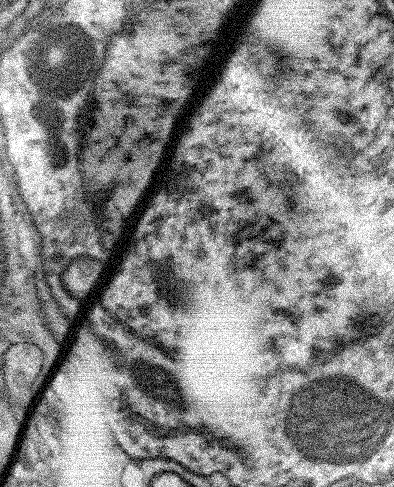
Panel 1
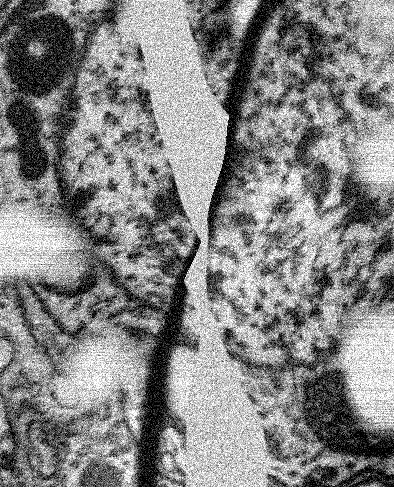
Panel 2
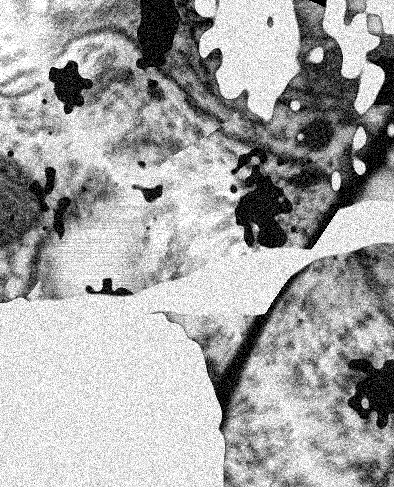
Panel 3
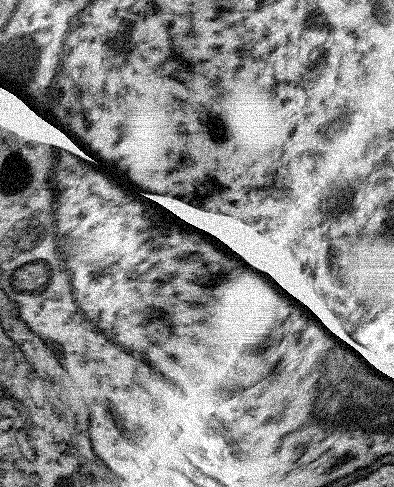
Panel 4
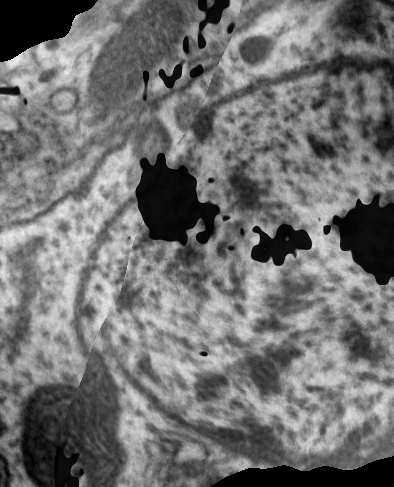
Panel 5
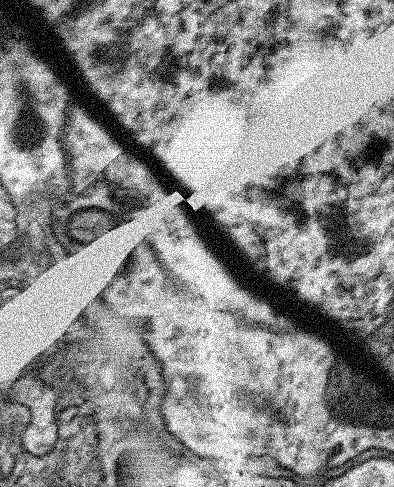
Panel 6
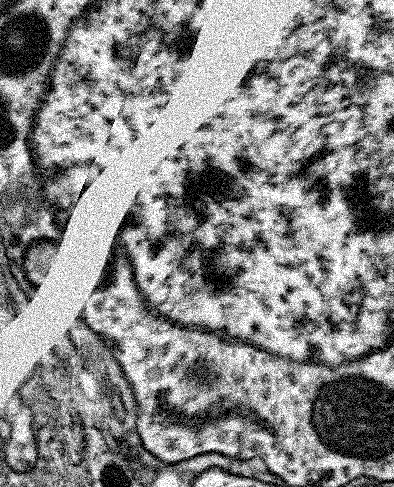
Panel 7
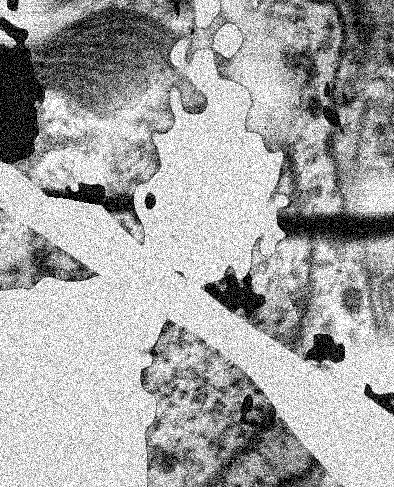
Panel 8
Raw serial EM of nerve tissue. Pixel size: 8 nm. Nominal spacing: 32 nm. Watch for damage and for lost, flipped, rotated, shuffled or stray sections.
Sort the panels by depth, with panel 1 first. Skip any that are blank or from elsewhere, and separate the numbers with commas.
1, 2, 7, 6, 4, 5, 3, 8

